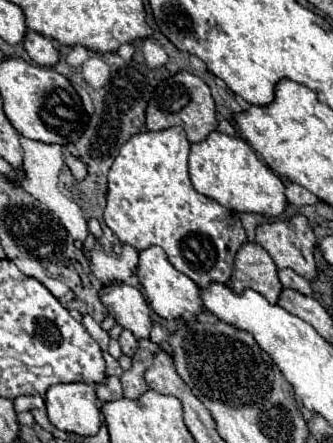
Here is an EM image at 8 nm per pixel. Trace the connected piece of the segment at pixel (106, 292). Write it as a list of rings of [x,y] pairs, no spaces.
[[[122,282],[108,284],[100,290],[100,302],[106,306],[108,314],[136,338],[146,338],[150,334],[150,308],[138,288]]]

